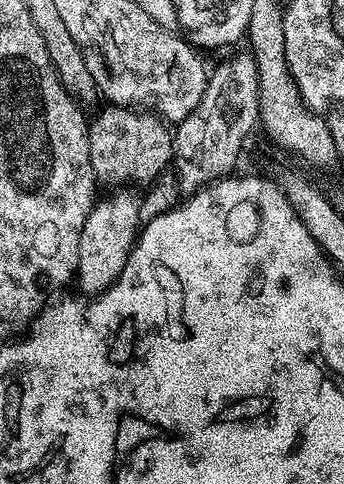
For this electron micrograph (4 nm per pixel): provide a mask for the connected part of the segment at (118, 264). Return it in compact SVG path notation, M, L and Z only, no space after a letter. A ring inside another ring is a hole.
M113 190L110 196L105 196L94 203L91 214L87 214L87 218L83 224L83 234L79 234L79 266L77 267L77 275L75 284L86 297L96 297L97 293L105 292L119 278L119 274L123 270L123 266L127 262L127 258L131 254L134 244L137 242L139 229L142 227L143 219L141 216L141 200L138 193L133 190Z

